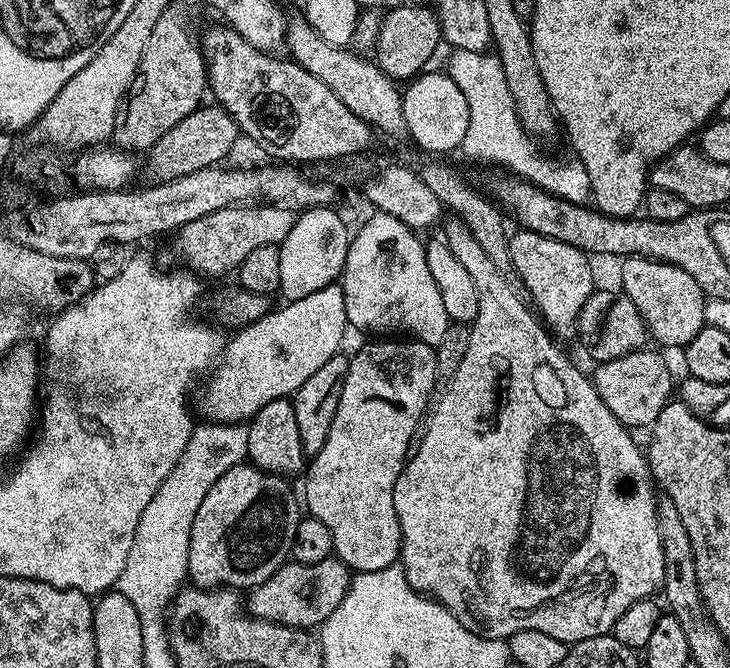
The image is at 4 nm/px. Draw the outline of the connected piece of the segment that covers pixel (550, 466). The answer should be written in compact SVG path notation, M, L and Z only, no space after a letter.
M449 215L443 221L443 228L445 246L450 254L454 254L454 258L458 258L458 262L462 262L462 266L466 266L474 282L474 290L478 294L478 314L470 325L470 346L466 346L462 366L458 366L456 373L447 381L448 389L444 397L435 401L414 451L401 470L398 482L394 482L394 510L398 514L400 527L399 563L404 569L404 581L410 582L412 589L421 596L427 596L429 600L450 610L450 614L454 614L454 618L458 618L466 630L491 640L507 641L508 637L518 634L518 630L542 630L542 634L550 634L550 638L558 638L571 646L586 638L609 635L614 622L622 618L622 613L629 606L634 606L634 602L639 600L655 597L664 583L662 538L658 534L656 513L658 492L654 487L652 472L648 469L647 455L641 445L640 448L636 445L632 437L635 435L625 428L621 420L614 418L614 414L610 414L589 373L587 376L559 348L561 345L550 335L529 301L518 291L517 285L512 285L506 273L490 262L486 250L482 250L474 234L470 234L470 226L456 216Z

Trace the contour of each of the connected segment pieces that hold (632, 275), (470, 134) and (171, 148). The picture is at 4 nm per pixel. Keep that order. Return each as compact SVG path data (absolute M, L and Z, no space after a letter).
M630 256L620 268L620 284L625 296L634 302L648 327L651 339L668 348L683 350L706 325L704 322L704 291L686 270L673 264L663 264L646 256Z
M455 49L451 53L453 56L448 60L446 74L454 78L458 85L458 90L466 97L466 107L470 110L470 122L466 126L466 138L462 145L462 152L465 152L472 160L477 160L480 164L497 164L504 168L505 173L511 174L519 179L528 180L532 184L538 185L542 190L546 190L555 196L561 196L563 200L569 200L574 204L584 204L592 195L590 178L582 166L582 162L575 158L569 160L551 160L548 156L540 153L540 148L535 139L524 131L522 122L519 121L515 112L514 98L510 94L510 89L506 86L506 77L500 65L499 58L495 54L488 52L475 52L474 50Z
M201 106L193 110L174 130L162 134L158 142L149 148L146 153L146 159L143 161L142 172L153 184L165 184L174 178L182 178L186 174L194 174L194 170L206 170L223 165L224 160L232 152L232 147L236 144L236 139L241 139L242 133L240 127L236 124L234 118L230 116L225 108L219 106Z

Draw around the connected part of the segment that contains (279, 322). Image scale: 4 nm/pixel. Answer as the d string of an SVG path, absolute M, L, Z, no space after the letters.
M339 283L326 285L314 294L307 294L301 300L289 300L285 308L270 310L261 320L248 324L235 333L236 336L227 341L218 363L211 369L201 414L203 419L217 424L237 424L252 419L266 402L283 400L295 396L297 390L321 368L325 362L330 362L332 356L341 351L340 343L344 340L344 331L349 331L350 325L346 318L346 298L344 289Z

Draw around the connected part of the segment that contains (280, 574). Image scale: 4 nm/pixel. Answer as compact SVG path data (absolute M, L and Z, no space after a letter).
M335 558L309 564L285 562L273 576L266 578L266 582L247 593L246 611L259 620L316 630L330 618L330 614L334 614L338 602L346 598L349 579L350 569Z

